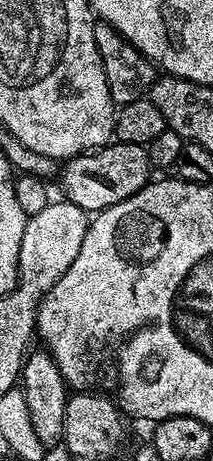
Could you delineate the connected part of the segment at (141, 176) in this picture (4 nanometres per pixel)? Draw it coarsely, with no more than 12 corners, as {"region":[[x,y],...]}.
{"region":[[124,141],[70,158],[62,196],[88,211],[137,195],[153,177]]}

